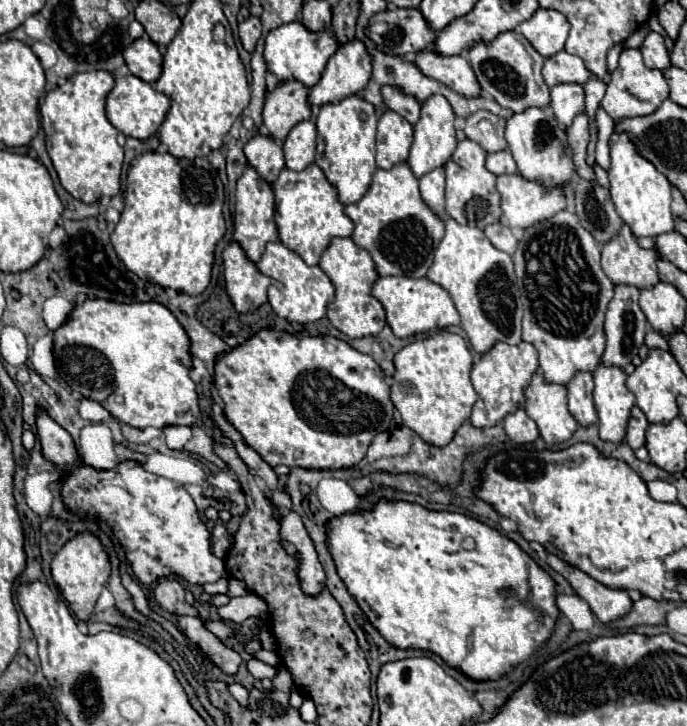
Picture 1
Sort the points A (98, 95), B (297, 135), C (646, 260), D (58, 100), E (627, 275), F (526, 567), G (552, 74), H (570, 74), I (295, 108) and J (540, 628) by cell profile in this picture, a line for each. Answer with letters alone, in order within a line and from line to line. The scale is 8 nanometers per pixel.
A D
B
C E
F J
G H
I

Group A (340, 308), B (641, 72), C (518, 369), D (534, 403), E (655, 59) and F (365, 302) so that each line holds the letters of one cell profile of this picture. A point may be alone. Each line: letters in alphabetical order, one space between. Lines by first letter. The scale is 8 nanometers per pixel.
A F
B
C
D
E

